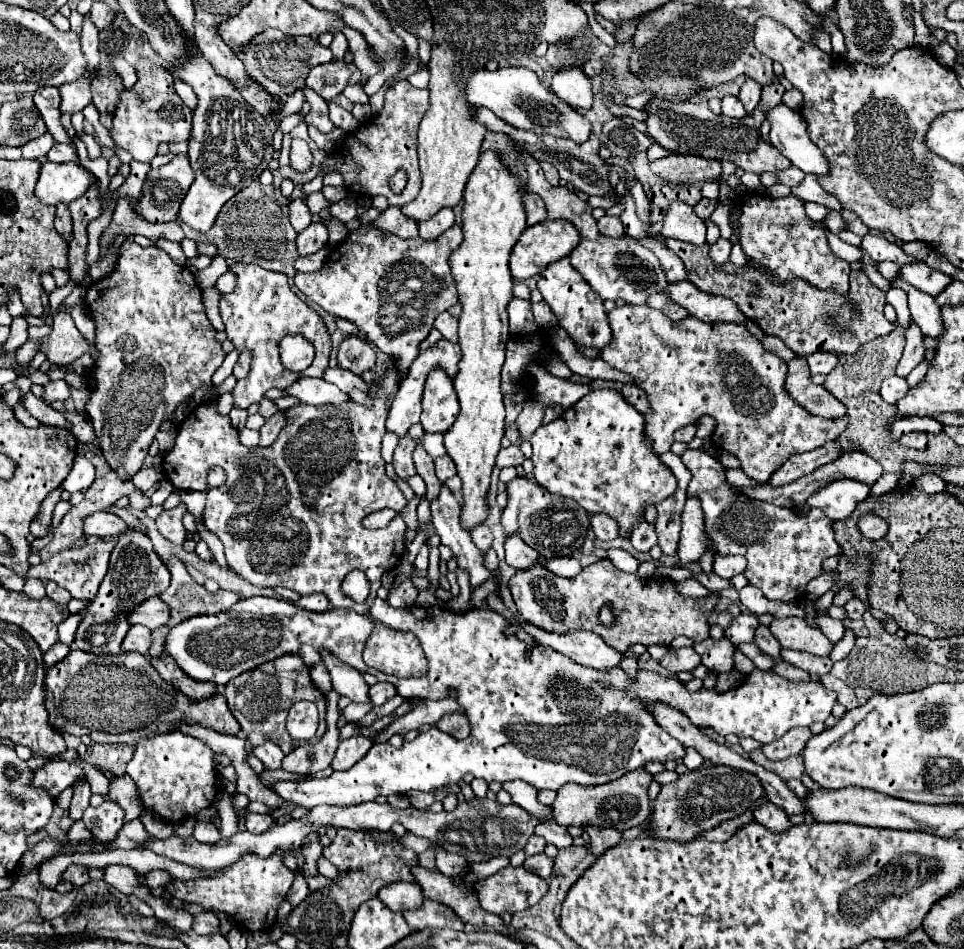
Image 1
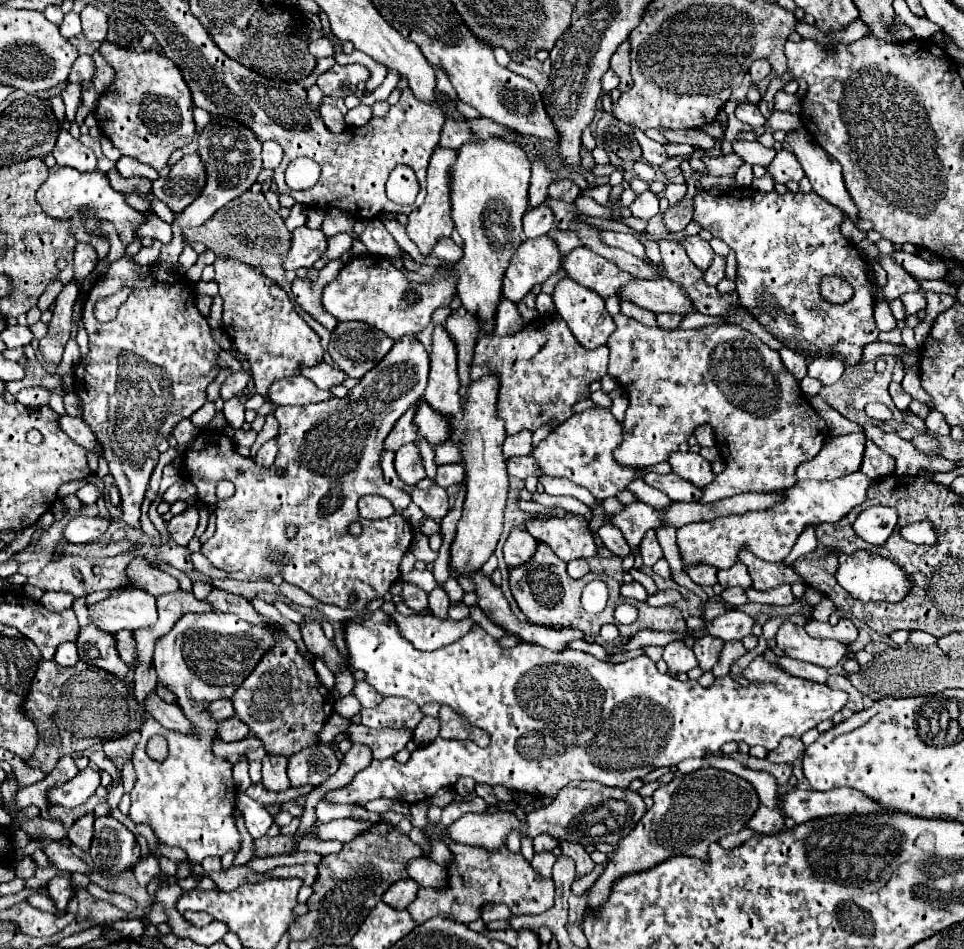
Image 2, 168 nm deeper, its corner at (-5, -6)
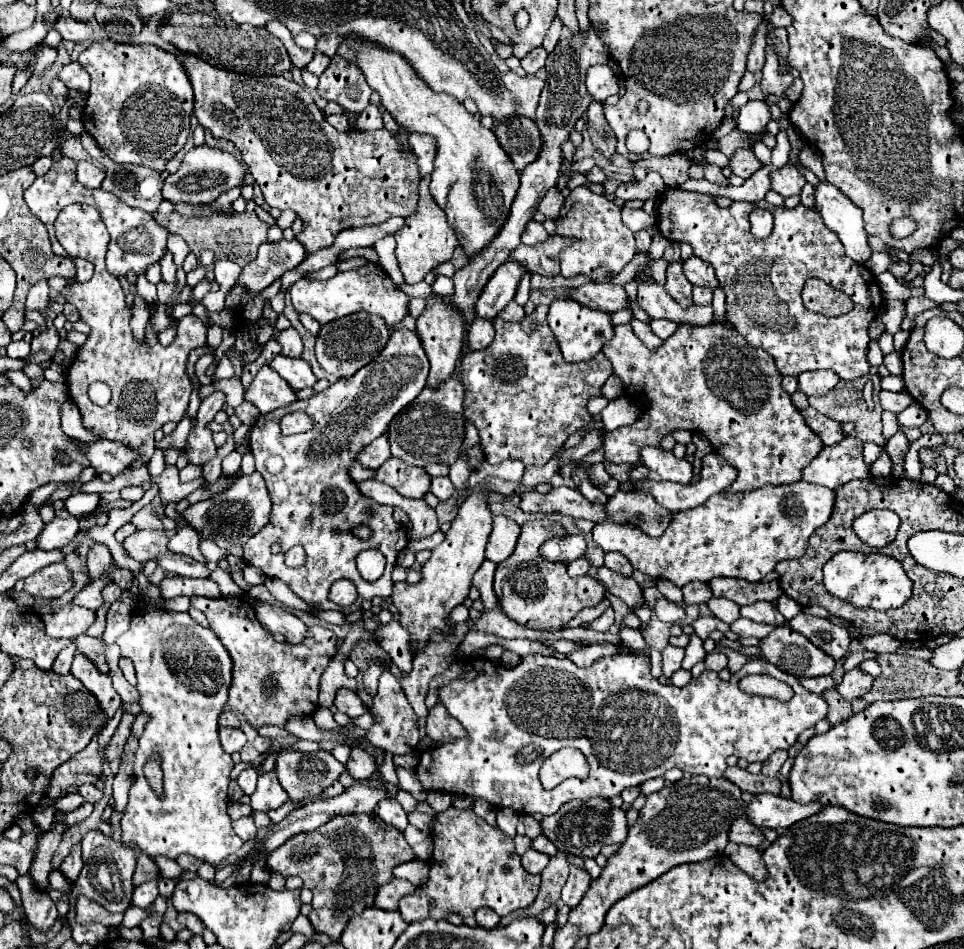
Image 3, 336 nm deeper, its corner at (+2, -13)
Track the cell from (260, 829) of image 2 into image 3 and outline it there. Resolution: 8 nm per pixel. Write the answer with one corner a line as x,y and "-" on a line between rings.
244,816
244,818
240,818
240,820
234,820
234,822
232,822
232,828
234,828
234,832
236,832
242,840
254,840
254,838
256,838
256,826
254,826
254,822
252,822
250,816

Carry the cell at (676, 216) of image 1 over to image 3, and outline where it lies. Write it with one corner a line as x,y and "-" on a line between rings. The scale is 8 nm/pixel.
692,256
684,262
684,274
686,278
694,284
694,286
706,286
710,290
714,290
718,286
718,280
716,280
716,274
714,274
714,268
708,266
708,262
704,264
704,260

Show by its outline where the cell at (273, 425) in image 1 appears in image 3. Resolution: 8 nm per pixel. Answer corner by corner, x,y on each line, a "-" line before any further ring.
254,472
250,476
240,474
236,478
236,482
222,494
218,494
210,500
204,500
204,502
190,504
182,516
184,516
186,524
192,526
202,538
228,550
236,544
244,546
250,536
260,532
268,524
270,510
272,510
272,504
270,504
270,496
268,496
264,478
258,472

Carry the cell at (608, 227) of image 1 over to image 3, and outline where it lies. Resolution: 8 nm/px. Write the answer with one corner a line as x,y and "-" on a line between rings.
661,258
654,261
650,266
653,278
661,285
664,285
666,282
667,265
667,262

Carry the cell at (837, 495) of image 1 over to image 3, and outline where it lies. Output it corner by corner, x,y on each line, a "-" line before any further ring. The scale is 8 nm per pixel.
798,480
780,486
768,484
742,494
716,494
698,508
676,512
670,528
666,528
660,538
650,538
638,528
612,522
596,524
592,536
604,552
624,554
634,570
652,578
670,580
676,586
684,586
692,580
710,582
716,576
760,582
780,560
804,556
808,538
816,528
828,522
832,506
832,490

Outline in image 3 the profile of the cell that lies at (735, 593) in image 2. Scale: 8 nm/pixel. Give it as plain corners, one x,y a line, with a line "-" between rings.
754,602
752,606
742,606
740,616
754,620
758,624
770,624
770,626
786,624
786,618
778,612
774,602

